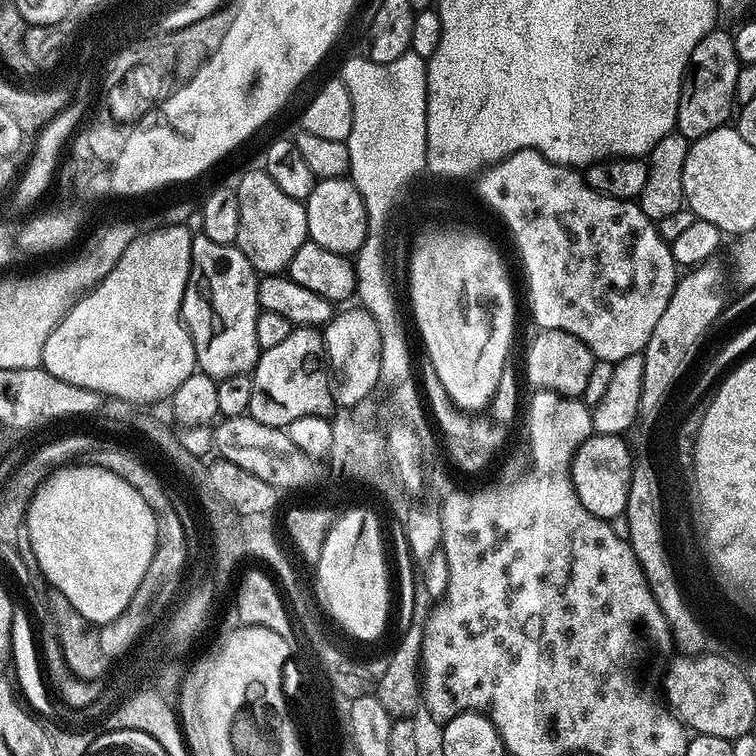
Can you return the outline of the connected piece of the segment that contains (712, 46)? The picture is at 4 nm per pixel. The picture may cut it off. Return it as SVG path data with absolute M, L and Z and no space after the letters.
M731 31L707 32L702 42L698 42L698 46L694 46L690 54L688 72L684 76L684 85L680 91L680 105L676 119L676 128L680 135L685 136L690 142L714 131L715 128L725 127L733 119L734 109L738 104L736 87L742 65L734 50L732 37Z

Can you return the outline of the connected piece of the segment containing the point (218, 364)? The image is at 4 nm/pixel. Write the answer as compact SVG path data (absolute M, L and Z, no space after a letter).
M203 234L192 237L192 269L188 275L188 285L184 291L182 319L194 342L196 362L199 371L222 381L227 376L242 376L251 373L260 360L262 351L256 333L256 318L262 309L258 302L258 273L252 263L242 254L236 244L210 242Z

